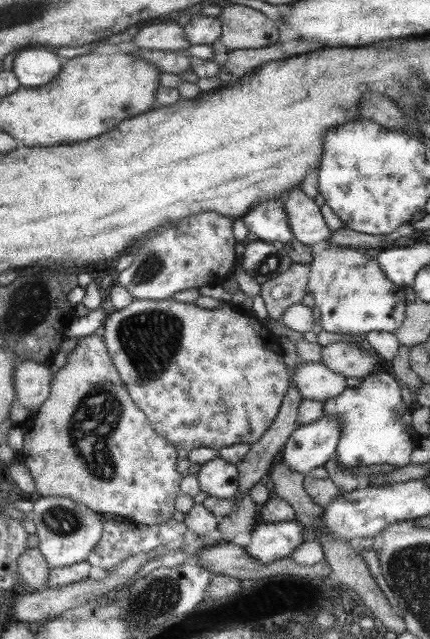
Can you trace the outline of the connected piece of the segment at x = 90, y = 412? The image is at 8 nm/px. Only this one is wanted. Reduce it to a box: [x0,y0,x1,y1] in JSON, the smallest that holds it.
[17,334,180,525]

